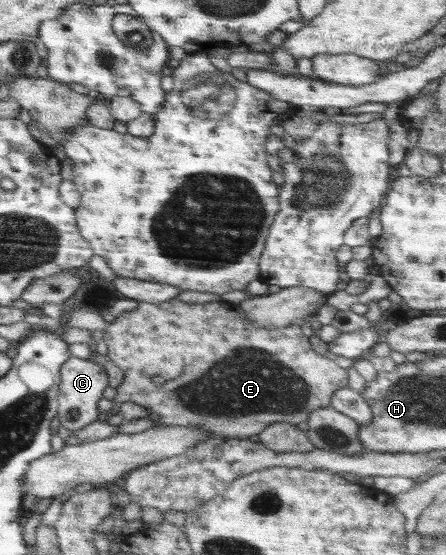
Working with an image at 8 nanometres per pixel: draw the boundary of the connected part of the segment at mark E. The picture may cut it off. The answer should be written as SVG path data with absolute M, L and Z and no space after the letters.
M139 302L135 310L122 312L103 330L107 356L124 374L112 404L115 410L124 402L148 408L148 417L157 422L155 426L199 427L213 436L229 439L258 435L275 422L303 427L313 410L330 406L331 396L345 387L349 378L348 369L313 351L309 337L301 330L295 323L281 328L257 328L245 318L241 308L229 302Z

